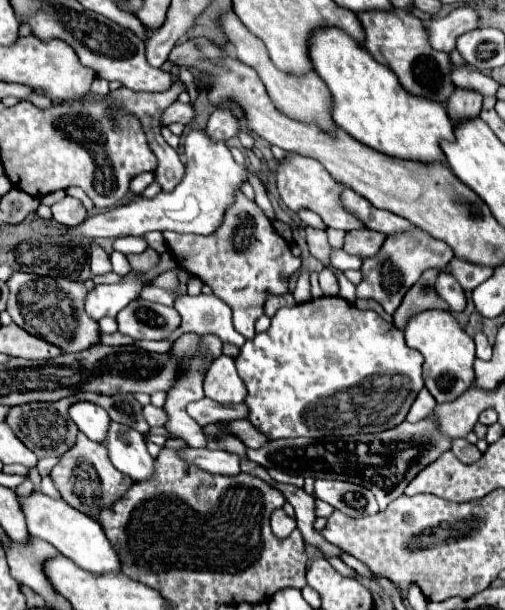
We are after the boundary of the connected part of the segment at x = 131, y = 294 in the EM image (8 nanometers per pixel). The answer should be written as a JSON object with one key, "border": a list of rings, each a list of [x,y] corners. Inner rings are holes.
{"border":[[[164,253],[158,267],[152,271],[146,271],[134,279],[126,279],[122,283],[116,285],[96,285],[92,291],[88,291],[86,295],[86,313],[92,319],[102,319],[102,317],[116,317],[116,313],[120,309],[124,309],[132,299],[138,297],[140,289],[148,283],[148,279],[152,279],[154,275],[176,267],[176,261],[172,257],[172,253]]]}

